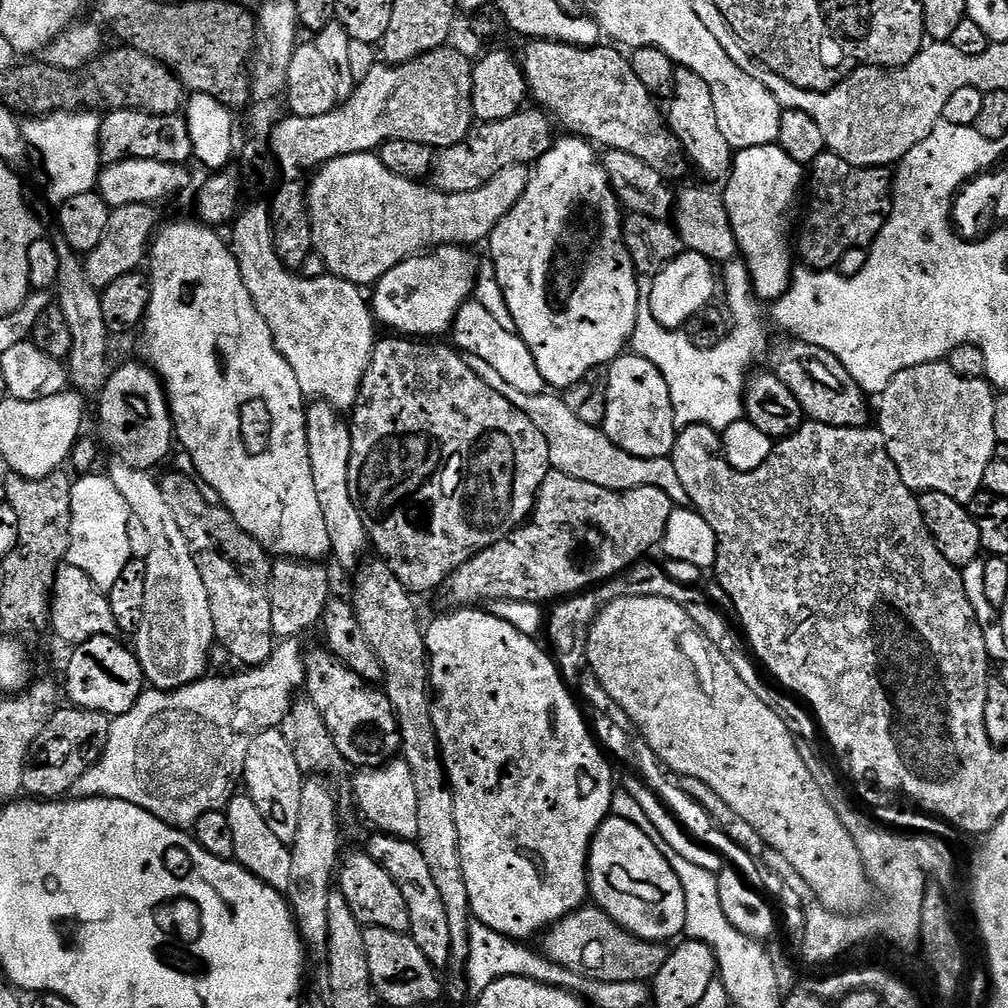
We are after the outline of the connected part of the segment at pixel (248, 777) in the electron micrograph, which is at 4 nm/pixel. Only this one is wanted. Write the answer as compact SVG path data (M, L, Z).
M278 730L263 732L250 742L250 754L246 754L243 787L246 794L258 806L262 818L270 826L270 830L283 844L289 846L298 838L298 813L302 803L302 786L306 776L300 771L298 762L294 762L294 750L290 742Z

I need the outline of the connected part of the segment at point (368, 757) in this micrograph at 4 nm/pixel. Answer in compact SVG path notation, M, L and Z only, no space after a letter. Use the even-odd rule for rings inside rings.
M332 652L307 653L306 696L318 706L322 718L326 718L334 746L345 762L353 764L353 769L380 768L401 755L398 722L387 695L379 687L358 678Z

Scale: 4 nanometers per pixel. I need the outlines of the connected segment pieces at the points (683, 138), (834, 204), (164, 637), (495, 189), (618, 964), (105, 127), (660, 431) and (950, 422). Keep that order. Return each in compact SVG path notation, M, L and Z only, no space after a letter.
M677 67L674 80L674 94L666 104L666 123L672 129L676 140L680 144L683 155L688 156L700 167L700 172L708 180L723 181L728 173L732 171L734 163L734 149L726 142L726 134L718 126L718 114L714 110L714 94L710 94L710 86L698 78L689 68Z
M827 150L810 165L810 188L811 184L812 205L808 208L808 225L798 232L798 256L808 263L805 265L809 269L826 272L835 269L847 251L855 248L871 249L892 212L894 184L888 168L856 168Z
M115 463L106 468L106 474L126 498L132 515L139 518L142 526L146 526L146 534L150 534L150 554L146 561L146 610L142 630L138 630L134 637L134 651L145 681L153 688L172 692L205 679L212 644L217 643L210 598L206 594L206 582L202 582L202 574L198 574L186 534L182 534L182 526L178 526L166 498L162 498L159 479L143 468Z
M359 152L358 154L350 154L342 158L334 158L328 164L321 164L316 176L312 180L312 184L307 185L308 189L308 213L312 219L312 246L314 252L321 256L325 262L327 271L334 276L341 276L342 279L350 281L357 286L375 285L390 270L394 270L394 266L398 266L403 260L409 260L415 256L427 253L433 248L442 248L445 246L473 246L479 240L487 241L496 224L502 222L502 218L506 218L506 214L510 214L510 210L522 198L526 186L528 185L529 169L525 165L510 166L506 170L502 170L502 174L498 174L488 184L484 184L478 190L467 192L466 194L450 194L449 192L438 192L431 186L425 186L423 183L415 180L407 180L406 178L398 178L398 174L390 174L390 170L386 170L386 166L382 166L379 155L370 152Z
M585 906L577 912L564 916L557 924L543 933L543 955L558 966L574 974L582 974L598 982L642 982L655 981L659 972L669 967L668 952L659 940L643 940L627 932L610 914L601 908Z
M138 110L109 111L100 122L100 162L107 166L123 160L153 160L187 165L193 159L190 130L183 115L159 116Z
M621 354L607 365L608 402L606 418L602 431L626 454L634 454L638 458L671 457L672 447L678 435L670 386L666 386L666 378L646 358L635 354Z
M947 362L923 364L922 366L914 366L910 370L902 370L896 375L894 382L890 382L890 386L886 386L886 390L879 393L880 421L878 421L878 427L882 438L886 438L888 456L894 462L894 466L898 466L898 474L902 474L902 482L906 482L906 486L910 491L917 494L921 492L947 494L948 497L954 498L959 504L965 506L982 491L984 479L986 478L986 466L990 466L990 458L994 458L994 450L997 448L996 435L994 434L994 406L996 405L996 398L997 393L987 379L971 380L970 378L962 378L958 374L954 374L954 370Z

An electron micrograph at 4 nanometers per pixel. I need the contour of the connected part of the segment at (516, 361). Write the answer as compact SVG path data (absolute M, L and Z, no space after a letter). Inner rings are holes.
M475 298L466 301L458 310L450 329L451 336L451 343L465 357L482 358L482 362L494 366L494 370L498 370L510 386L522 390L522 394L542 394L546 390L542 370L538 370L538 362L534 362L534 354L530 354L530 346L526 346L526 342L516 333L507 333L494 315Z

